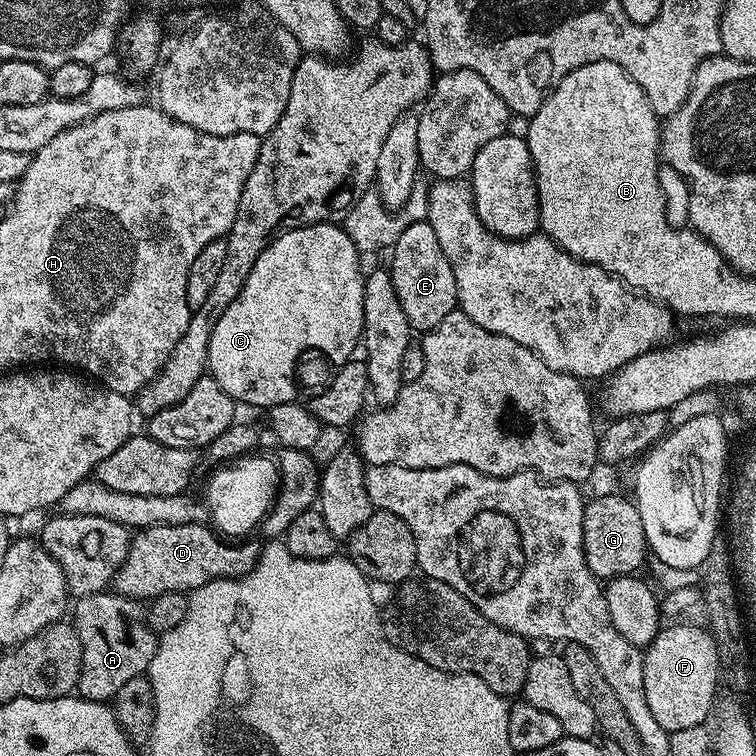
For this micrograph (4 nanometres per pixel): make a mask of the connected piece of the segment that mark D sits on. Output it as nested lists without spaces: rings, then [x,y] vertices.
[[[155,524],[152,528],[137,531],[132,536],[126,562],[116,572],[111,587],[118,596],[144,602],[163,592],[187,594],[211,580],[243,576],[259,561],[259,547],[244,544],[235,548],[232,545],[235,543],[220,542],[221,537],[204,524]]]

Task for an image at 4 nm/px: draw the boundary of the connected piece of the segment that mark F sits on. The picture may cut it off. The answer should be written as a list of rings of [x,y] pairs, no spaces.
[[[692,624],[661,627],[644,652],[646,706],[650,706],[654,722],[669,733],[705,723],[716,700],[712,687],[716,684],[718,653],[711,635],[703,627],[700,628]]]

